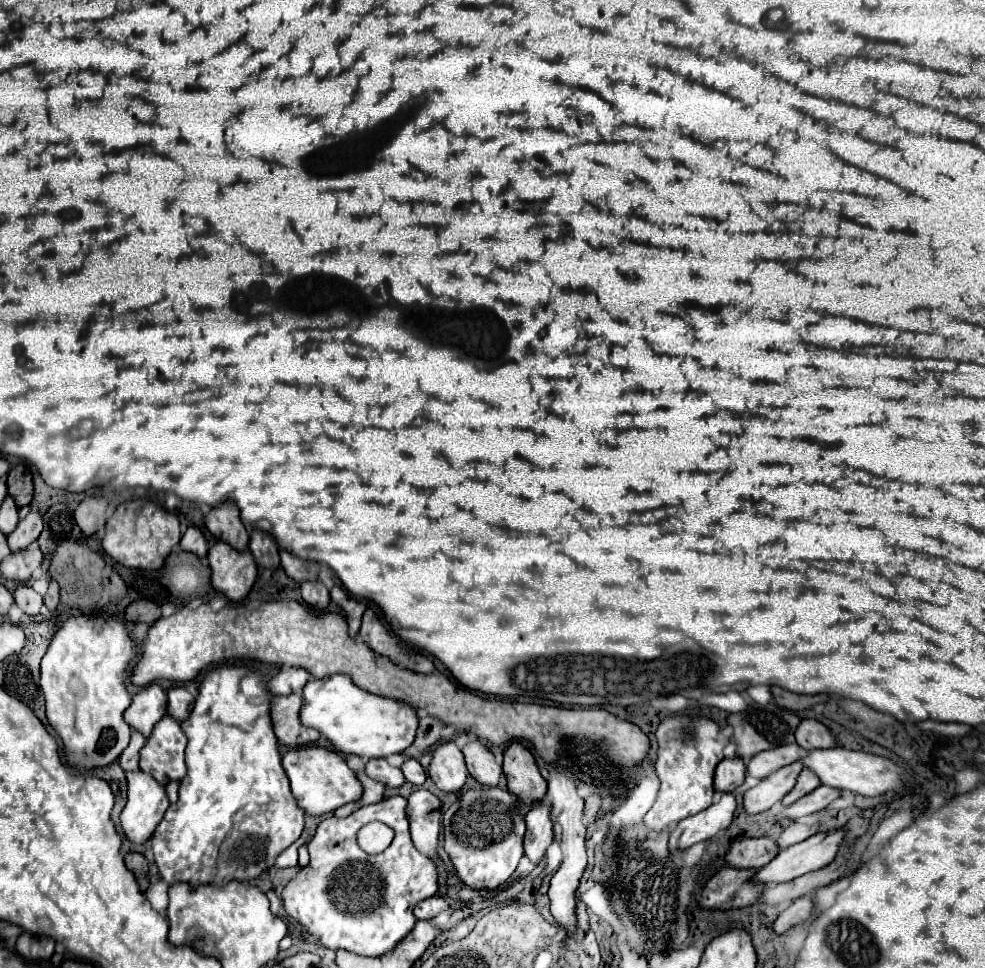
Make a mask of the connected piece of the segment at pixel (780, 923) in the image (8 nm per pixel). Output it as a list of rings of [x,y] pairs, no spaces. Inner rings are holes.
[[[802,896],[798,900],[794,900],[784,912],[778,914],[778,918],[774,920],[774,932],[776,934],[784,934],[788,928],[802,924],[810,918],[812,914],[812,898],[810,896]]]

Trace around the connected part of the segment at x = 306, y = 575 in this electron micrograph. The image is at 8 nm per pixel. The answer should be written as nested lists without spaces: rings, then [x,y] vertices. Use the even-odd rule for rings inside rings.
[[[280,550],[280,558],[282,558],[282,568],[286,570],[286,574],[294,580],[294,582],[306,582],[306,580],[318,580],[318,572],[320,566],[316,562],[308,562],[308,560],[300,560],[296,556],[292,556],[286,550]]]

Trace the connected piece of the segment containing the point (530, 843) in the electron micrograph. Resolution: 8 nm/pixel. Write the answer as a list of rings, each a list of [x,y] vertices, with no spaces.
[[[536,804],[528,814],[526,814],[526,838],[524,838],[524,856],[538,864],[548,846],[552,844],[552,822],[548,814],[546,804]]]

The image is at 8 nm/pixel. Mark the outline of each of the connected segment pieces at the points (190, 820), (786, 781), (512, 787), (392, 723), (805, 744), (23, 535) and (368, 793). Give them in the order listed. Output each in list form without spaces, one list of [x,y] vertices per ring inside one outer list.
[[[224,664],[206,674],[194,710],[182,722],[188,738],[188,774],[180,780],[178,802],[170,804],[164,820],[152,834],[154,862],[162,880],[172,886],[186,882],[192,886],[224,886],[230,880],[250,882],[274,866],[280,852],[294,844],[304,830],[304,812],[296,806],[290,782],[278,754],[278,740],[270,722],[270,696],[262,676],[246,666]]]
[[[800,762],[788,764],[784,768],[780,768],[778,772],[770,774],[768,778],[760,780],[758,786],[750,788],[744,792],[744,812],[746,814],[758,814],[768,810],[772,804],[780,802],[784,794],[788,794],[788,790],[792,790],[792,786],[796,784],[796,778],[800,774],[804,766],[800,766]]]
[[[512,742],[504,750],[504,774],[510,794],[522,804],[534,804],[546,794],[546,780],[540,776],[532,752],[518,742]]]
[[[332,674],[332,676],[320,678],[320,680],[310,680],[302,690],[302,698],[304,698],[304,702],[300,708],[300,722],[304,726],[314,728],[320,734],[324,734],[330,740],[330,744],[334,746],[334,750],[340,754],[356,754],[356,756],[368,758],[368,760],[370,758],[386,758],[390,754],[404,752],[414,742],[414,734],[418,728],[416,710],[410,708],[408,704],[400,704],[396,700],[370,694],[370,692],[358,688],[348,676]]]
[[[802,720],[800,726],[796,728],[796,742],[804,750],[832,748],[836,744],[830,730],[824,724],[820,724],[818,720]]]
[[[30,510],[28,516],[24,520],[18,522],[16,530],[8,536],[8,546],[12,552],[18,552],[18,550],[24,550],[28,548],[42,532],[42,516],[38,514],[38,510]]]
[[[360,770],[356,776],[358,776],[358,780],[360,780],[362,788],[364,788],[362,798],[358,800],[360,806],[368,806],[368,804],[380,802],[382,796],[384,796],[384,786],[380,786],[380,782],[372,782],[372,780],[364,774],[364,770]]]

